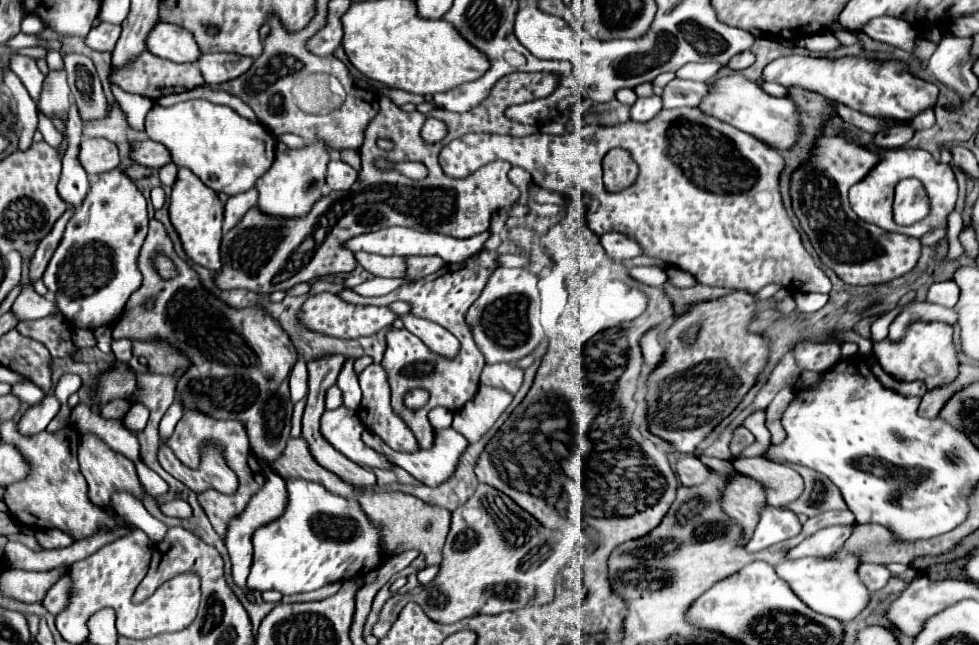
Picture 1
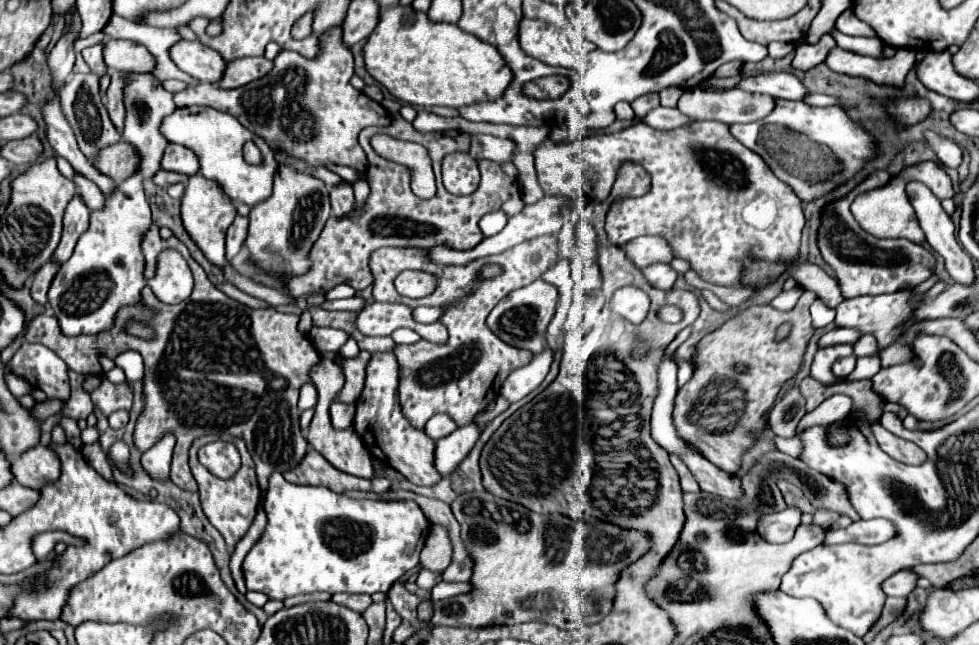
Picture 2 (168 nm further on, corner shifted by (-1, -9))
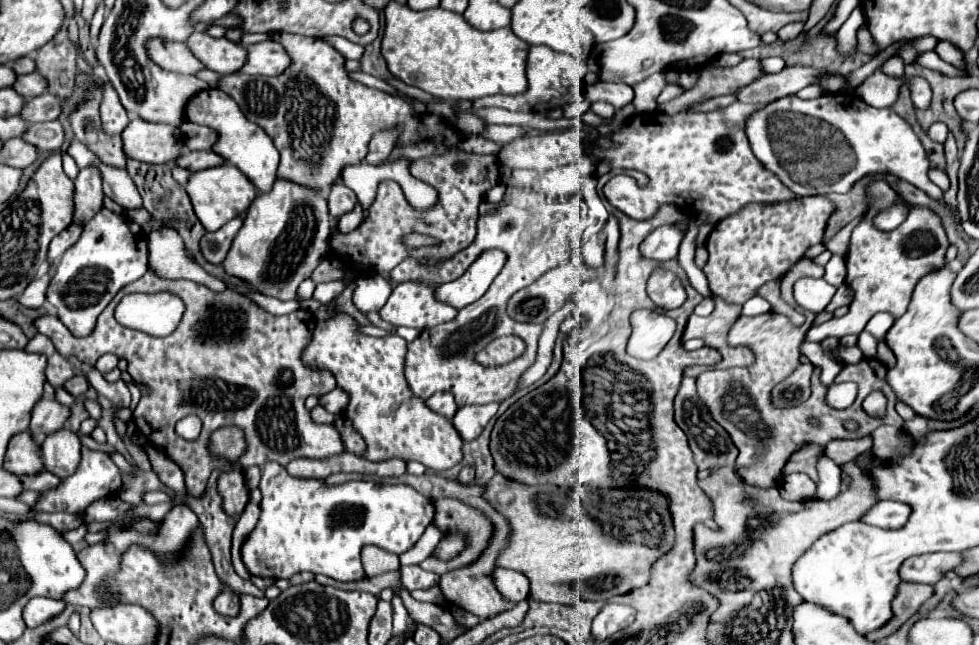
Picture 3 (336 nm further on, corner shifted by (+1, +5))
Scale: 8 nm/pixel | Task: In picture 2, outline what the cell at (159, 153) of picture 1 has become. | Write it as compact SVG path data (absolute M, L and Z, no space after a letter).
M171 143L171 145L167 145L165 155L161 159L161 169L175 171L181 175L195 175L199 171L199 163L197 163L197 157L193 155L193 151Z

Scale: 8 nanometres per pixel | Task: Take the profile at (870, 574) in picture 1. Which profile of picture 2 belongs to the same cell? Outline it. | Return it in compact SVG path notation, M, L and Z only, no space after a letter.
M903 569L903 571L897 571L893 577L887 577L881 583L881 589L885 595L891 595L891 597L907 597L915 589L915 581L917 581L917 575Z

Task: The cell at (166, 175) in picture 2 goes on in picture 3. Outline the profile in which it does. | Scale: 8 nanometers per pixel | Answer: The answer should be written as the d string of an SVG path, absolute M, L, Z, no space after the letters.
M187 151L183 153L183 157L179 157L177 165L179 167L187 167L191 171L201 171L201 169L209 169L215 165L223 165L225 159L213 151Z

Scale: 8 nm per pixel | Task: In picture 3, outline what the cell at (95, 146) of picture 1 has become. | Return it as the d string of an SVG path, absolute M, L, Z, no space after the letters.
M135 119L123 131L123 149L127 157L135 157L143 163L173 163L185 149L185 137L169 123L151 123Z

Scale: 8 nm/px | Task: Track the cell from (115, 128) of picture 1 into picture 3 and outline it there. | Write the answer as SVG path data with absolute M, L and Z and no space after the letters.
M100 3L90 24L90 34L99 34L105 20L105 4Z

